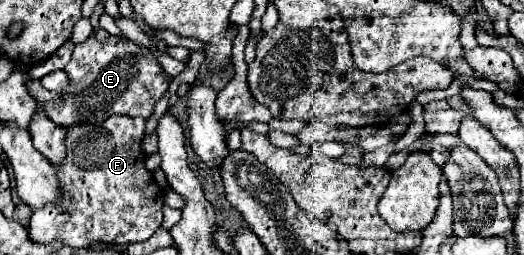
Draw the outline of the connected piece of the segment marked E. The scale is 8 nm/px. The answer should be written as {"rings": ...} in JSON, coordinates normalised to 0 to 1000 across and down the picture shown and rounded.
{"rings":[[[176,125],[172,149],[156,173],[145,173],[137,235],[126,251],[126,290],[134,298],[134,337],[120,369],[99,369],[76,325],[76,314],[50,314],[50,345],[65,376],[88,447],[115,494],[195,478],[210,447],[271,455],[286,463],[294,408],[321,353],[328,306],[317,290],[298,227],[298,212],[267,173],[256,173],[233,141],[206,141],[198,165]]]}

